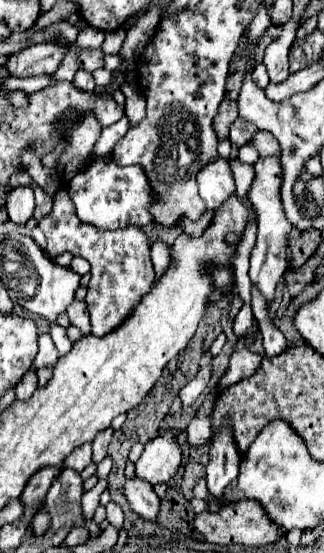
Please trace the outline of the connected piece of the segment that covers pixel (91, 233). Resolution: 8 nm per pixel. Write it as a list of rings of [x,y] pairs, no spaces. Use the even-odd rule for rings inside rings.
[[[68,188],[58,190],[58,194],[54,198],[52,214],[44,216],[38,222],[38,226],[46,234],[46,240],[48,240],[46,252],[50,256],[70,252],[70,254],[82,256],[90,262],[92,278],[88,284],[86,304],[90,310],[92,334],[100,338],[100,336],[106,336],[108,332],[114,332],[134,312],[136,304],[152,288],[154,268],[152,268],[152,260],[150,260],[148,236],[142,232],[142,228],[136,228],[136,226],[118,228],[114,232],[104,232],[90,224],[82,224],[76,216],[76,210],[68,196]]]

